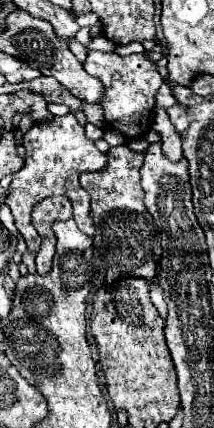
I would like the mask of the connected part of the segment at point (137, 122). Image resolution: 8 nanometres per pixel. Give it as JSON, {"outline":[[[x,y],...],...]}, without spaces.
{"outline":[[[89,51],[85,63],[85,71],[97,77],[103,83],[101,107],[105,111],[105,119],[111,127],[123,133],[127,139],[141,139],[153,125],[153,107],[155,107],[155,93],[161,87],[163,79],[157,73],[157,67],[147,61],[143,53],[119,57],[115,53],[103,51]]]}

